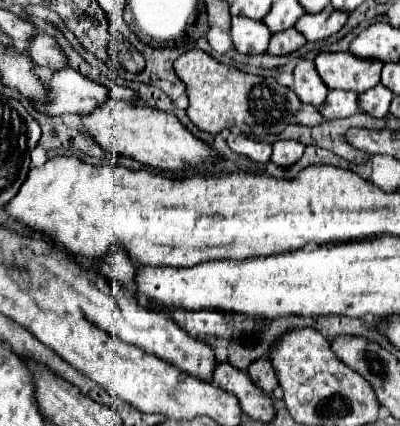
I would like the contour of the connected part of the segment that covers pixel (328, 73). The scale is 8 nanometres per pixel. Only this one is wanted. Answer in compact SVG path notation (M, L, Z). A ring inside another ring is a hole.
M325 52L315 58L315 68L325 86L329 86L331 90L339 88L363 94L371 86L379 84L383 64L377 60L355 58L349 52Z

